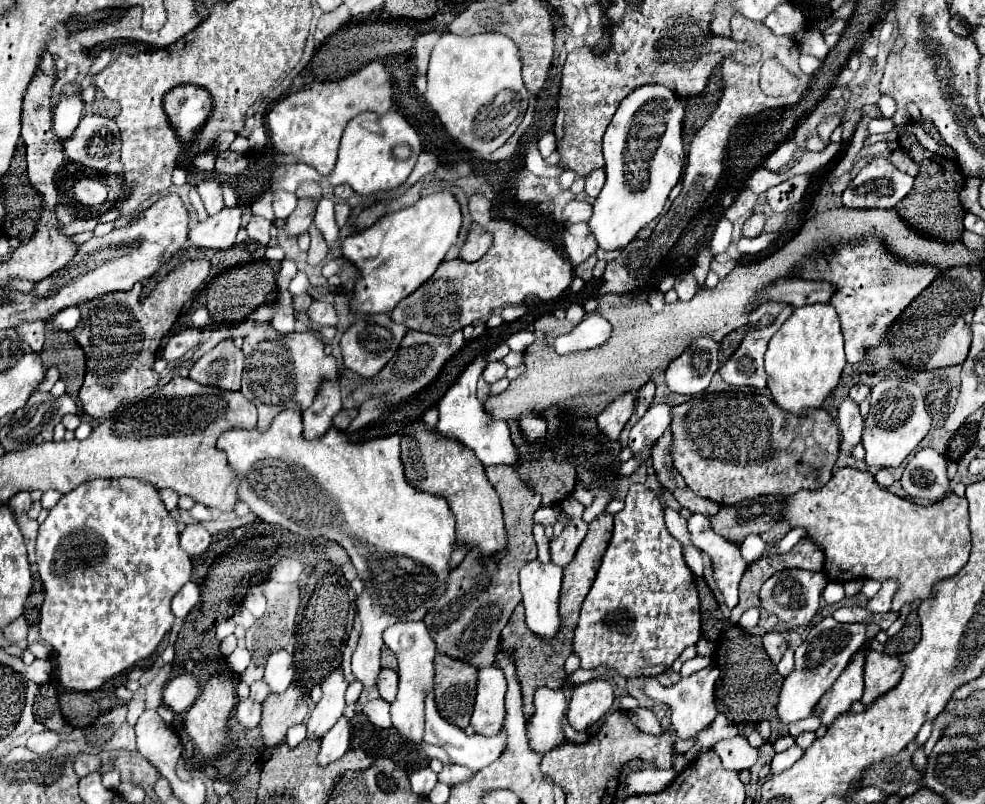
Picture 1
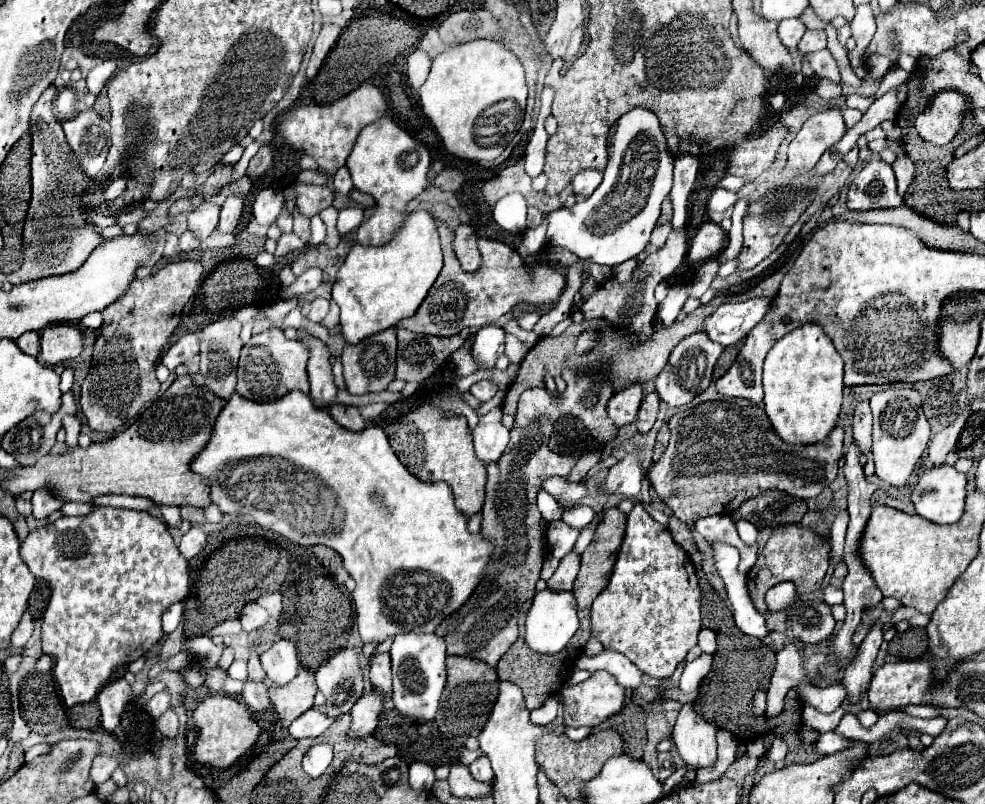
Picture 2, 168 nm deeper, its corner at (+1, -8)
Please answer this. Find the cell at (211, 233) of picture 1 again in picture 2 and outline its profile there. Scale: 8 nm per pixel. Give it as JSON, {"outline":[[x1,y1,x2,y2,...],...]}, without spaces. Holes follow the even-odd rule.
{"outline":[[228,197,226,199,226,203,222,205,220,223,218,223,220,233,234,233,234,229,238,227,240,215,242,215,242,205,244,205,244,201,240,197]]}

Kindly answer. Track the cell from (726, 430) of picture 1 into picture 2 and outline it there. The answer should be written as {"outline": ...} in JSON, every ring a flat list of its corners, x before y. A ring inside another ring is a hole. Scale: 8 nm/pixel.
{"outline":[[708,401,708,403,700,403,696,407,690,407,688,411,684,413,676,413,670,417,668,421,668,427,670,427,670,443,666,447,666,451,662,453,660,461,656,461,650,471,648,471,648,481,652,483,654,491,664,499,664,503,672,509,672,513,680,519,680,521,696,521,700,517,708,517,708,515,730,515,732,511,736,511,744,501,760,495,762,491,766,489,778,489,778,491,786,491,788,495,792,497,798,497,798,499,814,499,822,493,824,487,828,487,836,475,838,475,838,461,842,457,842,447,844,447,844,431,842,427,836,427,832,429,832,435,828,435,822,443,816,443,816,445,788,445,784,441,780,441,780,437,776,437,776,431,772,429,772,423,768,421,768,415,764,413,762,407,756,407,756,405,750,405,750,407,740,407,736,403,730,403,730,401]]}

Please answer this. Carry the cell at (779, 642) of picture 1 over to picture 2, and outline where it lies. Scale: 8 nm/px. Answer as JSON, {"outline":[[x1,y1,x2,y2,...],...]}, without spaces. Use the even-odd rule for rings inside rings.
{"outline":[[786,645,776,653,776,669,772,675,772,683,768,689,768,715,778,715,780,709,784,707,784,697,786,693,796,687,800,681,810,681,816,683,812,675,804,675,800,655,794,645]]}

